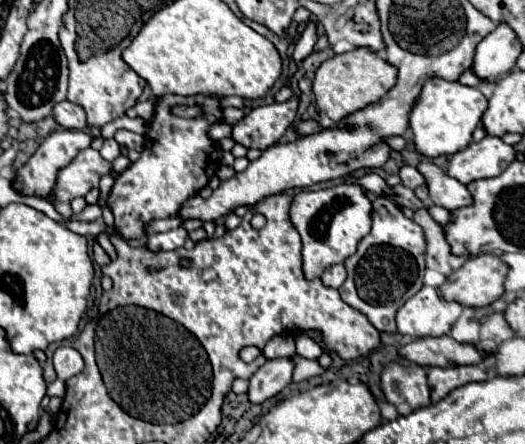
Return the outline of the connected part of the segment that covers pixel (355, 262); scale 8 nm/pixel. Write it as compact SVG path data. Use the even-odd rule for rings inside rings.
M379 196L373 200L373 228L371 232L359 242L359 248L353 256L345 260L347 268L347 280L339 288L341 300L349 306L357 308L367 316L367 320L379 330L379 332L395 332L395 314L397 310L423 286L423 270L425 270L425 236L421 234L421 226L417 226L413 220L405 218L399 210L399 206L389 200L387 196Z

